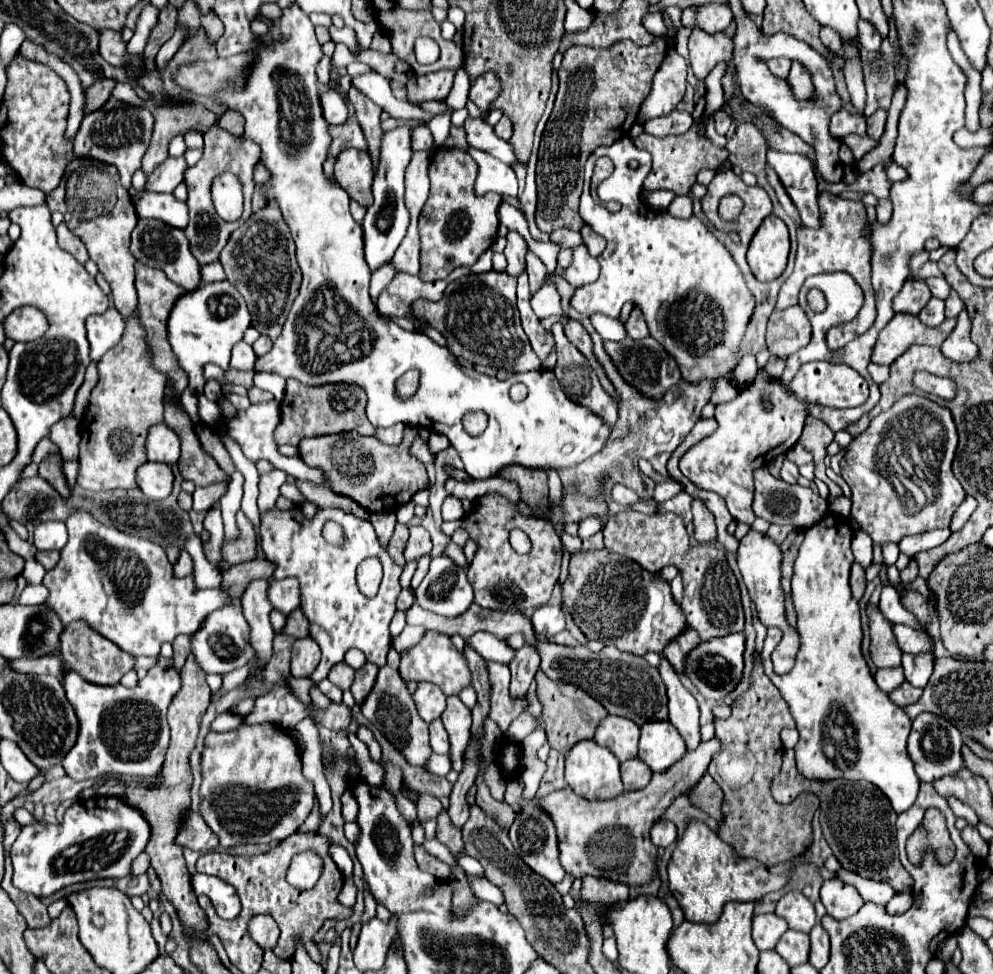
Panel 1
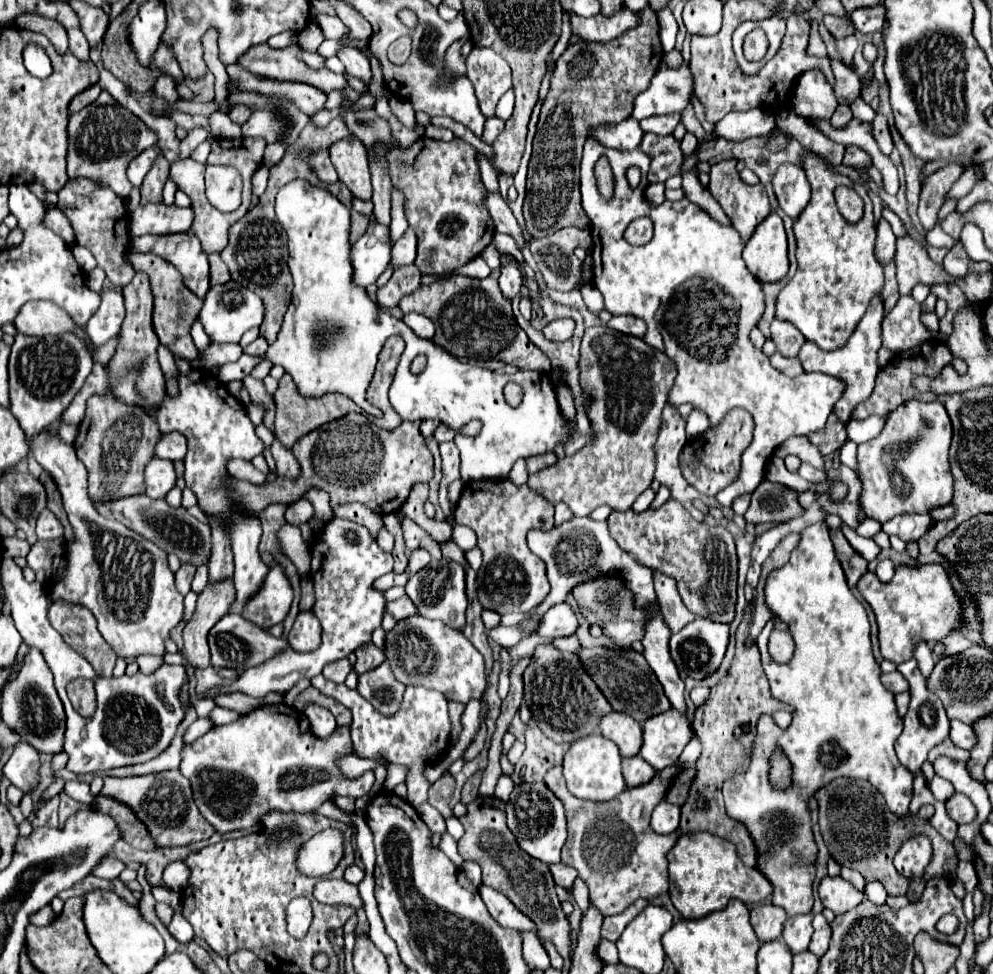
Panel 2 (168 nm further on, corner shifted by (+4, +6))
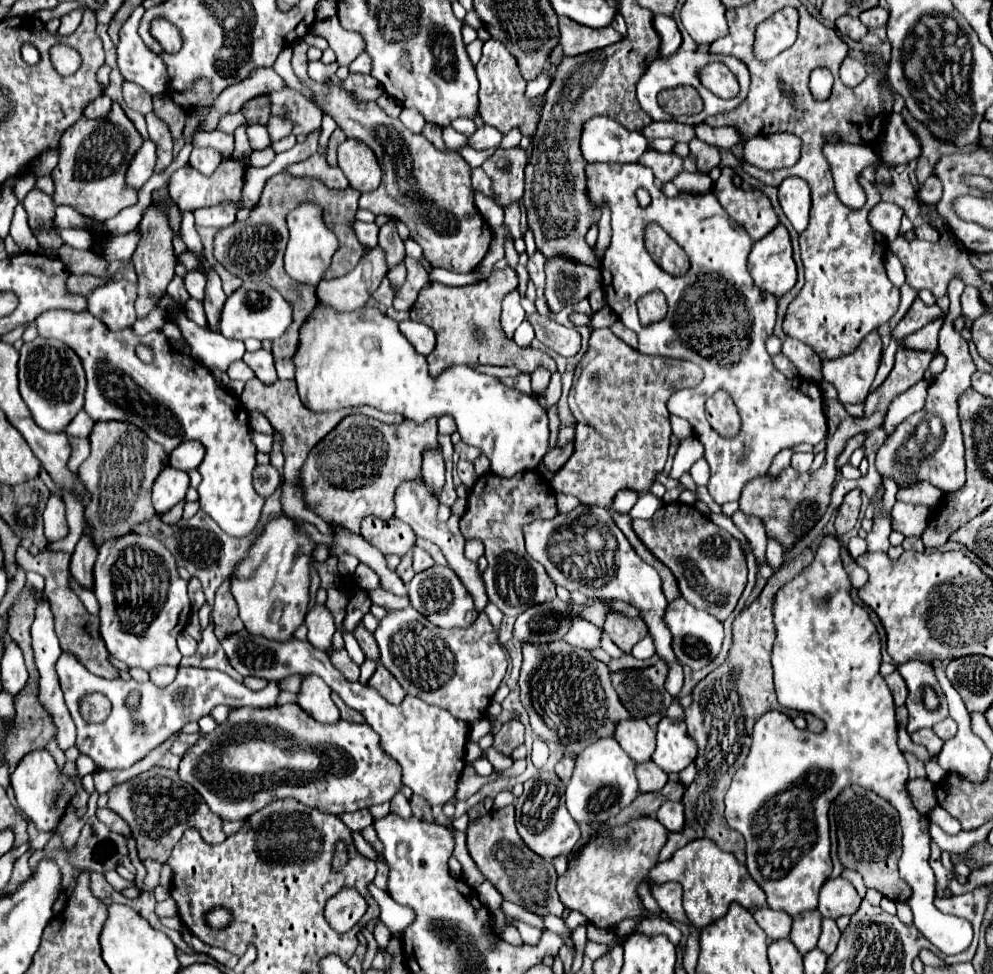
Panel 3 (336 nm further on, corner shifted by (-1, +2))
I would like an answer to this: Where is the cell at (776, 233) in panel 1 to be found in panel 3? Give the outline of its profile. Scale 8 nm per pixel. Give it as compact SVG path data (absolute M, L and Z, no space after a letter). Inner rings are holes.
M777 224L765 238L753 244L749 254L749 274L761 290L777 298L795 286L797 270L789 232L783 224Z

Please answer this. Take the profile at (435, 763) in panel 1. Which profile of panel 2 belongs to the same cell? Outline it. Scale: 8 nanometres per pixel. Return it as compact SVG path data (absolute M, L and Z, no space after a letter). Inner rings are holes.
M390 764L388 766L388 776L386 776L386 782L384 782L384 790L394 790L398 784L402 784L406 778L406 768L404 766L398 766L398 764Z

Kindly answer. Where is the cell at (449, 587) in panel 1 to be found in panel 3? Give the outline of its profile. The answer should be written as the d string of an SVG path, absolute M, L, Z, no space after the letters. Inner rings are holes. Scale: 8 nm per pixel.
M435 564L415 574L415 578L409 582L407 588L409 588L411 606L441 628L469 628L477 620L477 610L473 606L471 594L463 588L463 582L449 566Z

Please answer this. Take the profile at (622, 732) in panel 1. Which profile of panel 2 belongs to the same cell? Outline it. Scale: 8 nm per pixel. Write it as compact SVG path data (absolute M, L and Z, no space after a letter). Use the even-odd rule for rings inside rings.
M610 712L602 718L600 732L602 732L602 736L616 742L616 746L620 748L620 754L624 758L636 756L640 752L642 726L632 716L626 716L622 712Z

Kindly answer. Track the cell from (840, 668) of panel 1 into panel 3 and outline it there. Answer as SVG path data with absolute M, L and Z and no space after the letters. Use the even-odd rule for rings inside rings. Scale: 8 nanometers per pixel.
M827 534L821 538L813 562L803 574L795 576L779 588L773 600L773 622L775 622L775 644L771 654L777 700L785 709L807 712L825 722L823 732L813 734L809 730L795 728L795 746L781 748L783 756L771 756L771 752L759 750L759 770L755 770L755 742L745 764L735 772L731 786L725 796L725 818L727 824L743 834L747 842L747 870L753 880L767 894L767 904L773 910L783 910L789 916L797 916L805 910L817 908L817 898L823 882L833 870L829 856L829 804L835 796L853 784L867 786L885 798L901 818L903 828L903 856L899 860L899 876L913 888L909 906L913 910L913 924L919 932L945 954L963 952L973 938L971 924L963 918L947 916L933 904L935 900L935 874L929 866L931 834L929 822L921 816L907 790L907 762L897 746L897 722L893 696L879 672L881 666L881 644L875 624L863 606L851 600L851 582L841 566L839 542Z

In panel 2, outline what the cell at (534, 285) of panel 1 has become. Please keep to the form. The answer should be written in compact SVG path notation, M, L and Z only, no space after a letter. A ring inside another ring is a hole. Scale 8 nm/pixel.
M486 192L486 208L496 224L496 232L506 232L510 236L514 236L514 240L518 242L518 246L524 246L524 238L520 232L520 226L512 214L512 210L508 208L506 200L500 196L500 192Z

